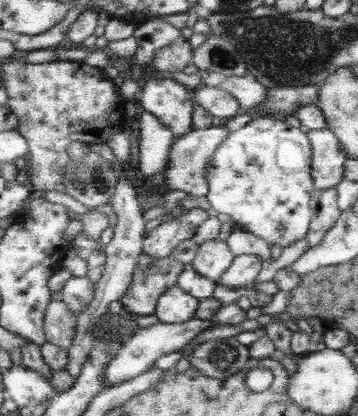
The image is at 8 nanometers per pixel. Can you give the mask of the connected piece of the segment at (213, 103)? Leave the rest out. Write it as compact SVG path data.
M200 86L193 91L193 99L197 100L211 115L230 118L243 111L240 101L228 91L218 87Z

